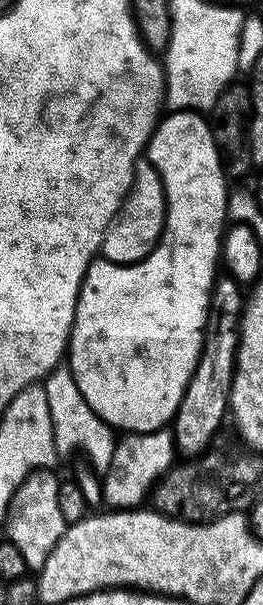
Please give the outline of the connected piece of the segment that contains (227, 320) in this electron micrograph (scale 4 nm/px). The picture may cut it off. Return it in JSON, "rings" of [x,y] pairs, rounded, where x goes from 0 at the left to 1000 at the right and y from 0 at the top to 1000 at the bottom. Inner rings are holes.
{"rings":[[[856,456],[821,468],[810,479],[810,493],[821,506],[825,552],[817,555],[817,570],[798,570],[791,580],[776,583],[776,590],[760,595],[753,607],[741,610],[738,623],[730,625],[707,650],[696,655],[692,668],[681,676],[669,676],[669,688],[658,696],[658,707],[684,721],[684,736],[749,737],[757,744],[783,742],[829,719],[825,711],[837,707],[852,691],[863,691],[871,681],[871,658],[882,633],[890,630],[894,612],[901,607],[901,577],[909,560],[909,524],[920,521],[928,507],[924,489],[916,493],[913,471],[901,463],[882,458]]]}

